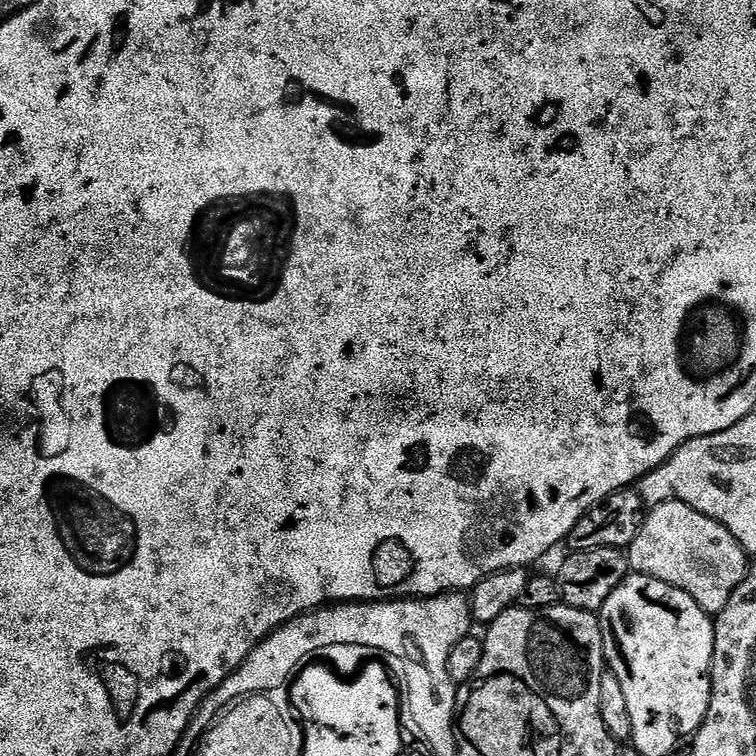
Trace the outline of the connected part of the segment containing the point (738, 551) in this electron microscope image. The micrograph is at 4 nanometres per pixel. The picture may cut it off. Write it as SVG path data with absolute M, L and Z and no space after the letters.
M666 502L645 515L638 538L626 549L628 567L633 573L658 578L694 598L709 614L721 612L730 602L732 592L748 576L749 553L714 518L682 502Z

